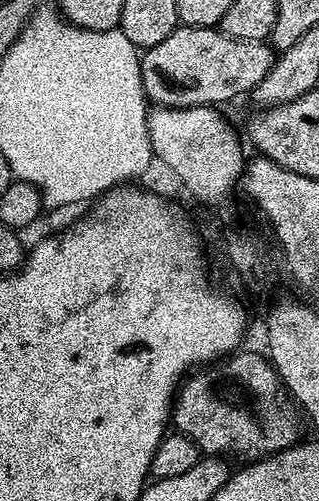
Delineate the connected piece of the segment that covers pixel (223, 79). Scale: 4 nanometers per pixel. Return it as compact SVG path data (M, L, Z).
M184 26L175 27L175 30L161 44L146 47L141 58L141 80L143 90L148 99L156 106L172 106L173 108L189 108L190 106L215 106L235 98L238 94L250 95L251 90L269 72L275 62L276 51L266 41L237 40L224 34L218 28L210 26Z

